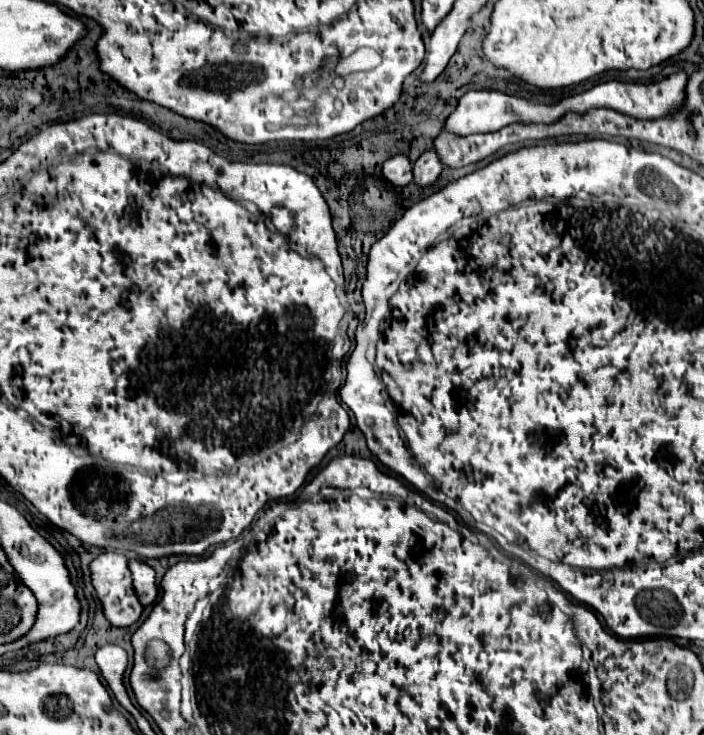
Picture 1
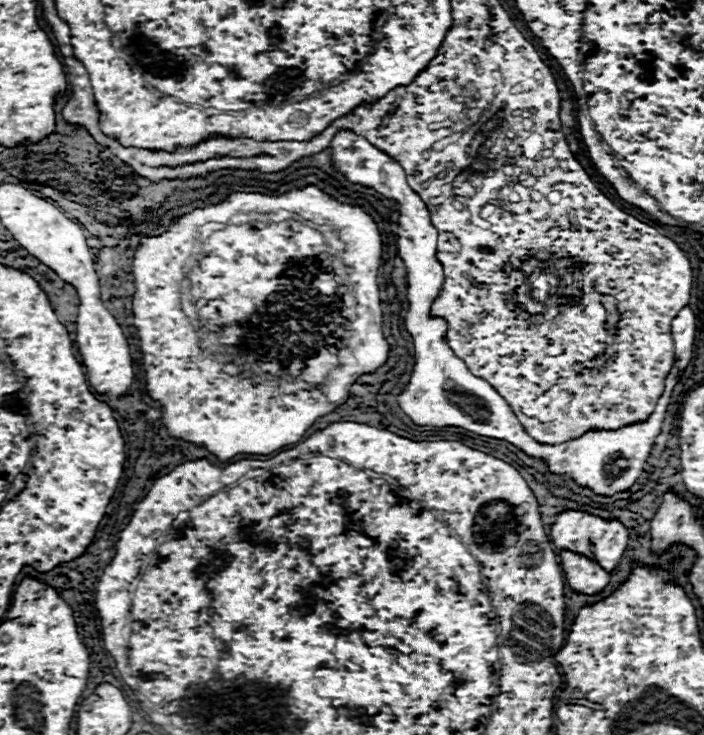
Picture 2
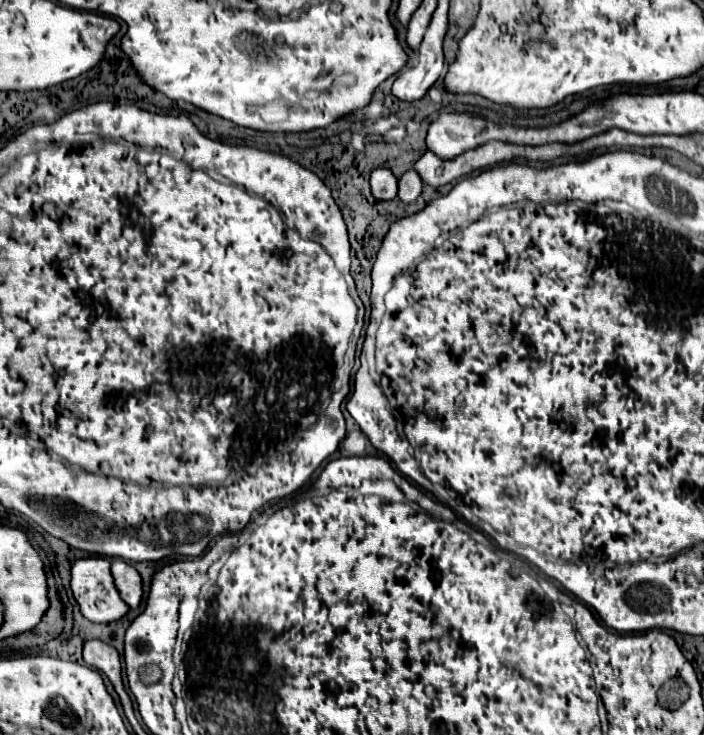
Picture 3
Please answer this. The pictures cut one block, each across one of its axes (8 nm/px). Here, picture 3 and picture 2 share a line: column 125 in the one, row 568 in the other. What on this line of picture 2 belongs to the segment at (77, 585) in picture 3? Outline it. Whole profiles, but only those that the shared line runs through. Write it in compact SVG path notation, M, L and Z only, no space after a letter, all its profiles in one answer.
M562 512L554 518L550 540L558 550L574 550L574 554L586 554L586 558L594 558L608 574L620 564L624 550L628 546L628 530L618 520L602 520L584 512Z

